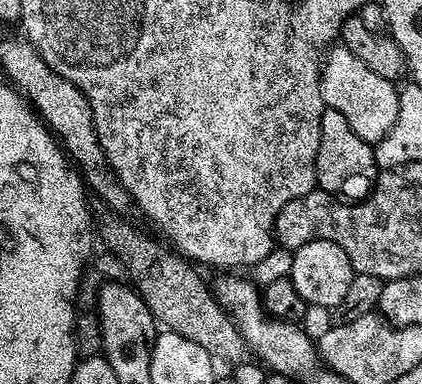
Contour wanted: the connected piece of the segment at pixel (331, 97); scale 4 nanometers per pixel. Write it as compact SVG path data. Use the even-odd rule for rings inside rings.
M334 45L325 52L322 65L322 101L331 111L344 113L352 133L368 144L379 143L392 129L398 112L399 88L380 73L372 73L360 57L341 45Z

